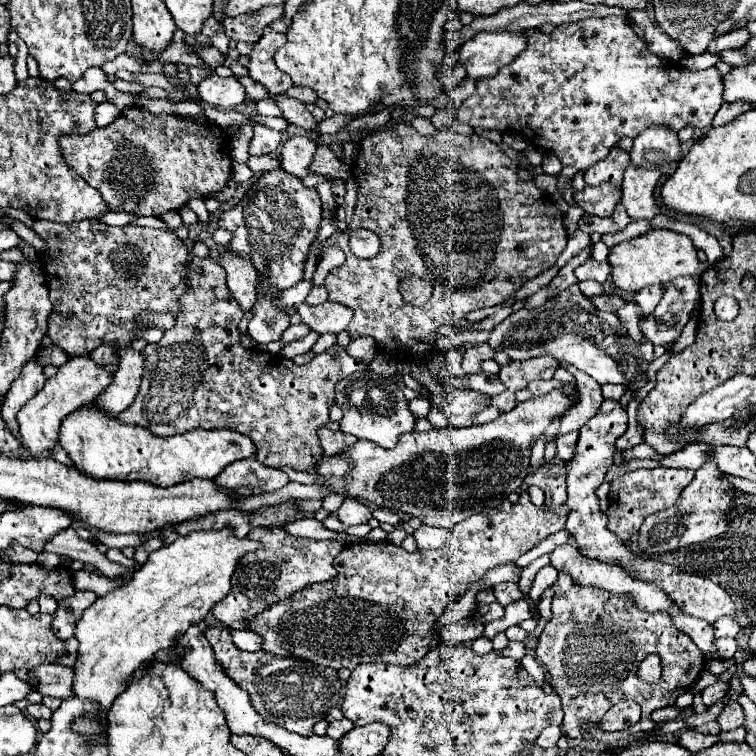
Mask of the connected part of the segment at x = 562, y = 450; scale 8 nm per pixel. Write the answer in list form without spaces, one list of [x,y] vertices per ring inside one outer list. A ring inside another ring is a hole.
[[[570,432],[570,434],[564,434],[556,440],[558,444],[558,456],[566,462],[570,462],[574,458],[574,448],[576,448],[576,442],[578,442],[578,432]]]

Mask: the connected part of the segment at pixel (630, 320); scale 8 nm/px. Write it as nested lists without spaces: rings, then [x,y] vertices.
[[[628,302],[628,304],[618,312],[618,316],[620,316],[622,324],[626,324],[626,328],[628,328],[630,336],[632,336],[636,342],[640,342],[640,340],[642,340],[642,332],[640,332],[640,326],[638,326],[640,316],[642,316],[640,306],[638,306],[638,304]]]

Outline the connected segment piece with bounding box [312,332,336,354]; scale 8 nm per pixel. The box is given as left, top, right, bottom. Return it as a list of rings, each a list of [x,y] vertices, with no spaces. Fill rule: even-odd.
[[[328,332],[328,334],[322,334],[322,336],[318,338],[318,342],[314,344],[312,352],[314,352],[314,354],[318,354],[318,352],[324,352],[324,350],[328,350],[332,344],[336,344],[336,334],[332,334],[332,332]]]

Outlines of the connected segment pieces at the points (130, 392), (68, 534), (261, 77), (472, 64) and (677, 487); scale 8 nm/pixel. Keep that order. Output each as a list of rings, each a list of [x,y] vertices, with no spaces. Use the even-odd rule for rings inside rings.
[[[120,348],[120,364],[118,370],[114,372],[114,380],[110,388],[106,388],[96,404],[110,416],[118,416],[122,410],[126,410],[138,390],[140,390],[140,380],[142,380],[142,370],[144,370],[144,354],[134,350],[134,348]]]
[[[66,528],[62,532],[58,532],[52,540],[46,542],[44,546],[46,552],[54,552],[60,556],[68,556],[72,560],[80,560],[84,564],[92,564],[100,570],[100,574],[108,576],[108,578],[122,578],[124,574],[128,574],[128,568],[118,566],[114,562],[110,562],[98,548],[94,542],[90,540],[82,540],[78,538],[74,528]]]
[[[266,30],[262,40],[254,46],[250,54],[250,78],[260,82],[270,96],[284,94],[288,88],[292,88],[290,76],[286,76],[282,70],[276,68],[274,64],[274,52],[284,44],[284,34],[276,34],[272,30]]]
[[[480,32],[460,48],[468,78],[480,80],[494,76],[502,66],[514,62],[514,58],[526,48],[526,42],[524,32]]]
[[[661,466],[655,469],[640,468],[612,480],[610,494],[608,494],[610,508],[606,510],[608,530],[614,532],[622,542],[630,542],[630,538],[638,534],[644,518],[658,510],[672,508],[680,492],[692,482],[692,478],[694,478],[694,470],[676,470],[676,468]]]

